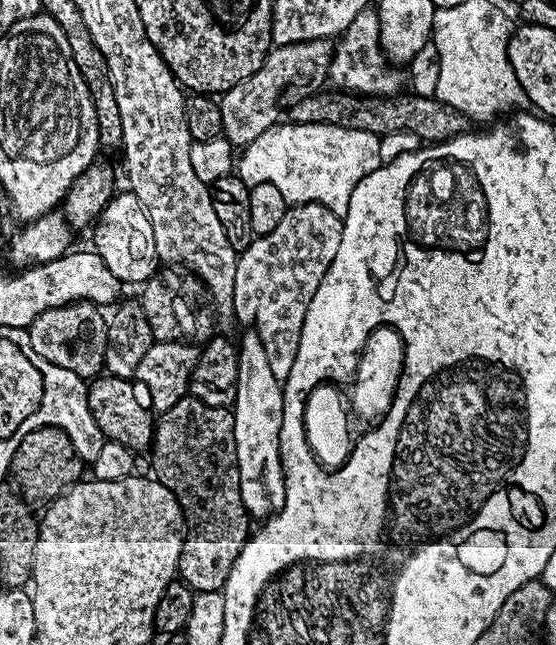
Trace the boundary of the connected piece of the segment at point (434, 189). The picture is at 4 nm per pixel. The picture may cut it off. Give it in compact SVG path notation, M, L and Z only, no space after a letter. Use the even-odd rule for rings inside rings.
M436 156L420 164L408 184L404 184L403 209L406 221L406 242L421 254L439 254L440 256L460 256L469 262L478 262L492 240L492 203L489 192L484 192L482 177L468 160L456 160L456 156Z

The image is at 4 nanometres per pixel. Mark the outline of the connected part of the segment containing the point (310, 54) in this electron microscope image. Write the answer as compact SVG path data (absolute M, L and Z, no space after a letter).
M331 39L275 45L262 62L262 66L258 66L258 70L254 70L254 74L250 74L250 78L238 82L238 86L234 86L219 97L222 110L222 136L233 146L245 146L254 142L263 131L276 125L292 101L299 100L302 94L317 91L323 85L320 83L328 80L328 68L332 64L333 51L334 44Z

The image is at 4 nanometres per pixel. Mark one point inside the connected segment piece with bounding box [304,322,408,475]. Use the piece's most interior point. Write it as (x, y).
(341, 412)

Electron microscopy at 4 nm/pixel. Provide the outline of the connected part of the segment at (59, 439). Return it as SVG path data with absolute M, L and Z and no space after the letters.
M49 426L34 430L30 434L19 437L17 444L20 445L12 452L12 477L10 480L16 491L33 506L51 504L53 500L57 500L65 490L72 487L85 475L85 461L81 460L80 455L74 450L74 442L70 442L68 435L58 427Z

